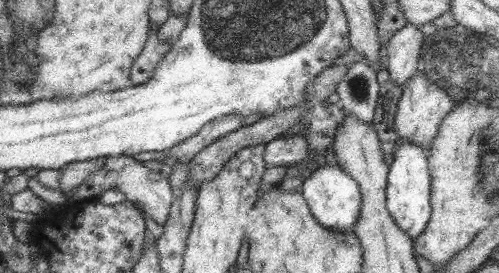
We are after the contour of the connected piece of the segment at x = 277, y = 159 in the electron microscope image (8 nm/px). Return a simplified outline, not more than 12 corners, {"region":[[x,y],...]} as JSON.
{"region":[[301,135],[280,136],[266,145],[268,168],[301,165],[308,144]]}

